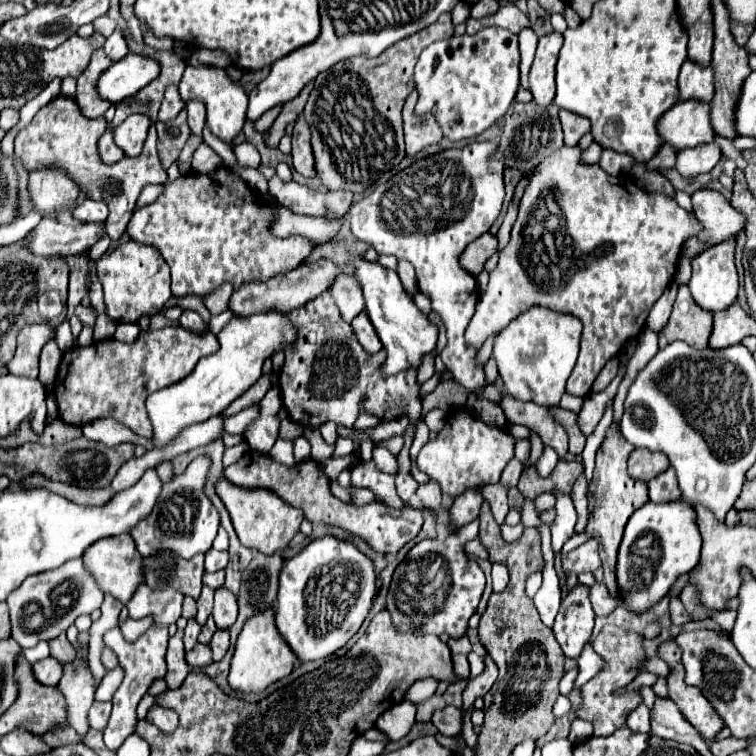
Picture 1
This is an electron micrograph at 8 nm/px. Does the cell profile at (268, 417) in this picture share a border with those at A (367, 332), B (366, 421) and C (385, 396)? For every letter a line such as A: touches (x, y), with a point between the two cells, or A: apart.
A: apart
B: apart
C: touches (280, 395)

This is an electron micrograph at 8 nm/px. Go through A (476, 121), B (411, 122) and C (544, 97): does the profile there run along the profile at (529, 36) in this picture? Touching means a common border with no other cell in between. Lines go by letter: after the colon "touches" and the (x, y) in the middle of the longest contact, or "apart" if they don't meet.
A: touches (519, 61)
B: apart
C: touches (531, 63)

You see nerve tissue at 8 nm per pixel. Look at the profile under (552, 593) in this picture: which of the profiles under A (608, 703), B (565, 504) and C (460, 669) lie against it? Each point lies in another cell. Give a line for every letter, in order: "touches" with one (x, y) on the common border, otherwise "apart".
A: apart
B: touches (550, 539)
C: apart

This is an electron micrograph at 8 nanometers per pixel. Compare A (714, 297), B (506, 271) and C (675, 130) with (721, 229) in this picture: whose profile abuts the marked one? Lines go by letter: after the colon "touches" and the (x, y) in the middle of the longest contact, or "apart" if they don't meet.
A: touches (720, 242)
B: touches (699, 222)
C: apart

